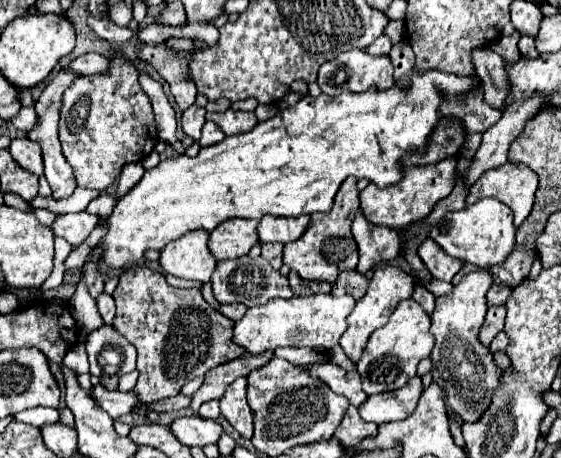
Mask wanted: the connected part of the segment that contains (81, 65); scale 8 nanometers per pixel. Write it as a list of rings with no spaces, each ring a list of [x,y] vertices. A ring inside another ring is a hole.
[[[83,54],[79,58],[75,58],[73,62],[69,62],[69,66],[73,72],[79,74],[107,74],[109,72],[109,58],[105,58],[103,54]]]

